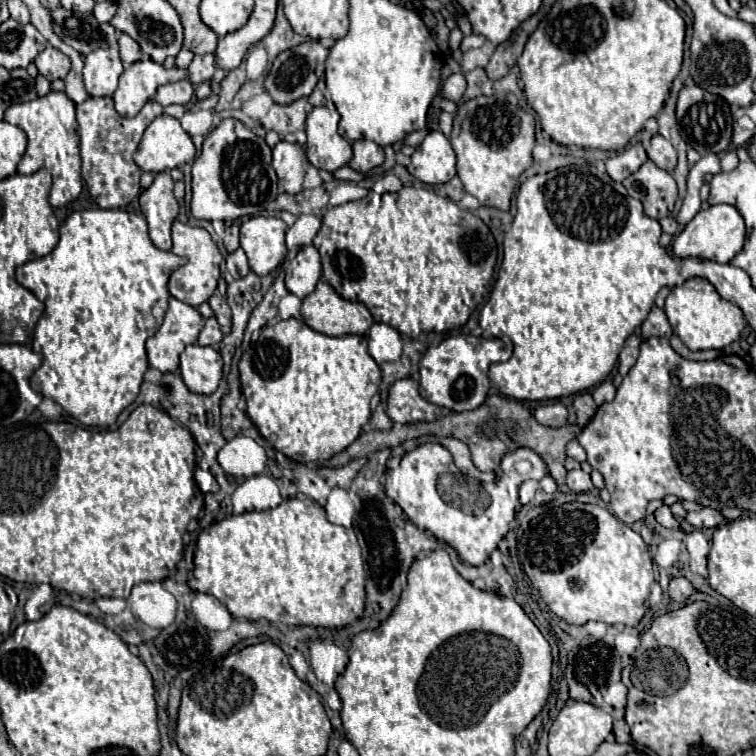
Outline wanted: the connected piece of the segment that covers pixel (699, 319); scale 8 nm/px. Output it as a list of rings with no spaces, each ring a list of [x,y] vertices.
[[[692,277],[684,281],[680,287],[674,287],[666,297],[664,311],[672,325],[674,335],[678,335],[690,351],[722,349],[732,341],[738,341],[746,325],[746,319],[740,307],[722,299],[714,289],[714,285],[702,277]]]

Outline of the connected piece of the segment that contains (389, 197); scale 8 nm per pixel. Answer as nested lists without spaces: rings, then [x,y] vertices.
[[[403,186],[400,191],[396,193],[384,193],[384,195],[376,195],[376,193],[370,193],[368,197],[360,199],[360,201],[350,201],[350,203],[344,203],[344,205],[338,205],[338,207],[328,207],[324,217],[322,217],[322,227],[318,231],[318,235],[314,237],[314,247],[320,251],[322,255],[322,271],[324,271],[324,279],[326,283],[330,283],[338,295],[342,295],[344,299],[350,299],[350,301],[360,301],[368,307],[368,311],[372,313],[374,321],[378,323],[386,323],[386,325],[392,325],[394,329],[398,329],[402,335],[406,337],[418,337],[420,333],[424,331],[452,331],[452,329],[458,329],[462,327],[470,313],[478,307],[478,303],[484,299],[486,291],[488,291],[488,285],[492,281],[492,275],[494,275],[494,265],[496,265],[496,259],[498,259],[498,249],[496,249],[496,241],[488,229],[488,225],[476,217],[472,211],[466,211],[466,209],[460,209],[458,203],[446,199],[446,197],[440,197],[434,193],[434,189],[431,186]]]

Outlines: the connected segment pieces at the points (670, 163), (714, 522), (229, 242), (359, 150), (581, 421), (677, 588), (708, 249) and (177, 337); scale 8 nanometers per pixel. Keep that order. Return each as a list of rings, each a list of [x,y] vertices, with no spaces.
[[[662,135],[652,137],[650,147],[646,149],[646,153],[648,153],[648,159],[652,159],[660,169],[664,169],[668,173],[674,171],[674,167],[676,167],[676,149]]]
[[[704,507],[702,511],[694,511],[694,513],[686,513],[686,521],[696,527],[696,529],[704,529],[704,527],[718,527],[724,523],[724,517],[710,507]]]
[[[228,223],[226,233],[224,233],[224,247],[228,253],[236,251],[240,247],[238,243],[238,223]]]
[[[368,139],[354,141],[352,149],[354,149],[354,157],[350,161],[350,167],[360,173],[366,173],[384,163],[384,149]]]
[[[580,393],[580,395],[576,395],[572,407],[574,407],[576,417],[578,417],[578,421],[576,421],[578,427],[584,427],[584,425],[594,417],[594,413],[596,413],[596,409],[598,409],[598,405],[594,403],[594,399],[592,399],[590,393]]]
[[[674,577],[674,579],[670,581],[668,595],[670,595],[674,601],[684,603],[692,593],[694,593],[694,587],[692,587],[692,583],[690,583],[686,577]]]
[[[712,205],[704,211],[698,211],[696,217],[682,229],[680,235],[672,241],[672,253],[678,259],[696,257],[700,261],[716,261],[716,263],[730,263],[734,255],[742,249],[746,239],[744,219],[732,205]]]
[[[170,297],[164,323],[160,325],[158,333],[146,341],[148,365],[162,373],[178,371],[180,353],[184,347],[196,343],[202,327],[204,319],[194,307]]]

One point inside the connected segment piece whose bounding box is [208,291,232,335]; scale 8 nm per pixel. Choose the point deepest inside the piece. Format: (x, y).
(221, 310)

